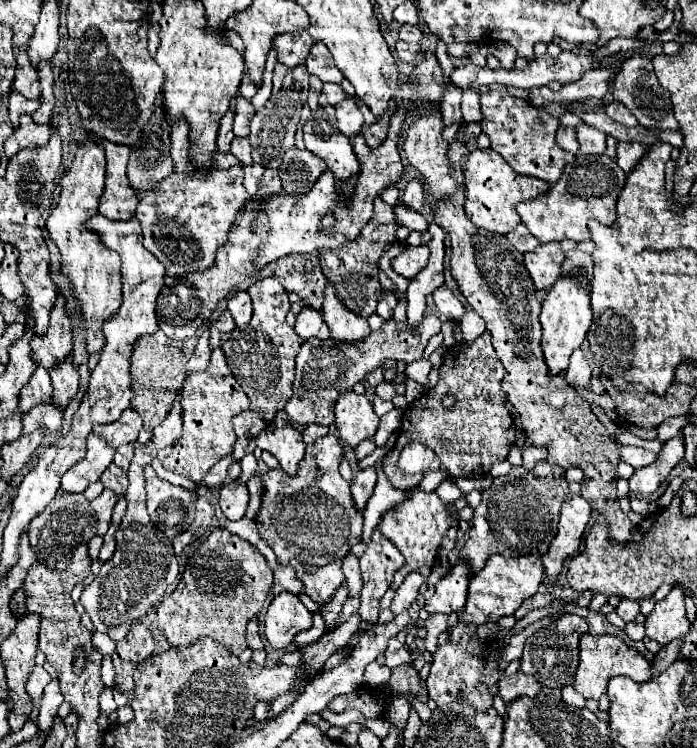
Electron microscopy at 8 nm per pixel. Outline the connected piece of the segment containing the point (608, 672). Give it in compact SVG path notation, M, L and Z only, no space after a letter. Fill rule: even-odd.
M585 633L579 639L579 667L575 671L575 691L585 699L599 701L601 695L607 693L607 681L615 675L629 675L637 683L645 683L651 679L649 661L631 645L615 635L591 635Z

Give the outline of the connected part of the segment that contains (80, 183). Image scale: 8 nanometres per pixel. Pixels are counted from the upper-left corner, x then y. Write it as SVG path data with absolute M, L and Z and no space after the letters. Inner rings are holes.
M85 139L83 147L77 151L69 173L61 179L61 195L55 209L49 213L45 227L53 243L61 251L61 275L71 283L71 293L79 303L83 323L85 323L85 347L89 355L103 349L103 323L111 319L121 307L121 275L119 275L119 255L109 251L93 231L85 227L85 221L97 213L99 195L105 179L105 153L101 147Z

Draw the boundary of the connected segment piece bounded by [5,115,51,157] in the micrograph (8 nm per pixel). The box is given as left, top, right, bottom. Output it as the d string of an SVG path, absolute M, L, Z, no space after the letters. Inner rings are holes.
M29 115L21 117L19 129L5 141L5 155L13 157L25 147L45 147L51 137L51 127L49 125L37 125Z

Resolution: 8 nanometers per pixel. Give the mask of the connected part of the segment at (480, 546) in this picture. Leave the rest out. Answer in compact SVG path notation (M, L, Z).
M539 461L533 469L513 467L507 475L495 479L493 485L487 491L483 491L483 499L473 513L469 539L461 551L461 557L467 557L473 567L473 573L477 573L477 571L481 571L481 567L485 567L485 561L493 553L501 553L501 555L509 555L509 557L511 555L531 555L531 553L543 555L549 549L549 543L553 541L553 537L557 533L559 509L567 495L569 495L569 483L565 481L563 467L553 465L549 461Z

